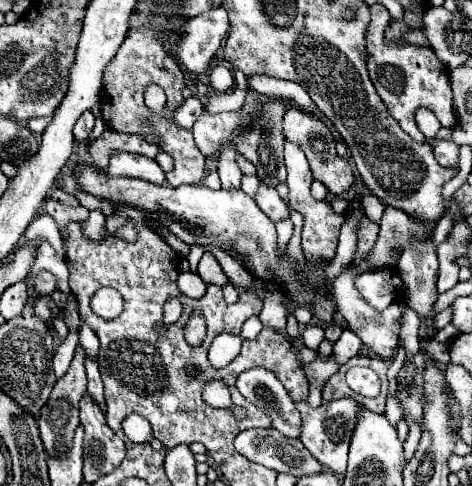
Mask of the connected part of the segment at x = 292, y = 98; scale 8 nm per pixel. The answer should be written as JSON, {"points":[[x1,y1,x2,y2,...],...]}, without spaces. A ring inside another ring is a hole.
{"points":[[251,77,249,79,249,87,257,89,257,93,269,97,269,99,281,99,281,101,289,101,301,109,305,109,305,113,315,113,317,107,311,101,309,93,305,89,301,89,301,85,291,83,291,81,281,81,281,79,271,79,271,77]]}

